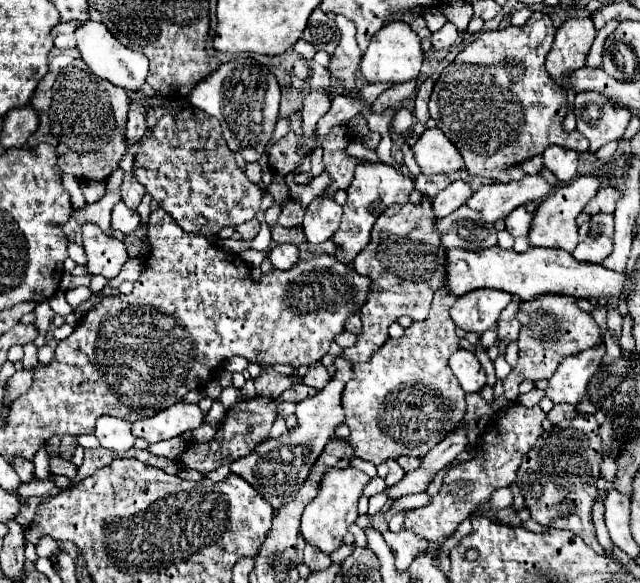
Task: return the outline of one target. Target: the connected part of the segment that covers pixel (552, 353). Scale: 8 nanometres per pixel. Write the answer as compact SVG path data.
M546 294L546 298L524 302L518 318L522 322L522 330L518 336L520 358L518 358L518 364L512 368L512 372L504 380L504 396L512 402L518 398L518 386L522 380L550 378L556 372L562 358L570 354L578 354L602 342L602 332L598 324L592 320L588 312L578 308L576 298Z

